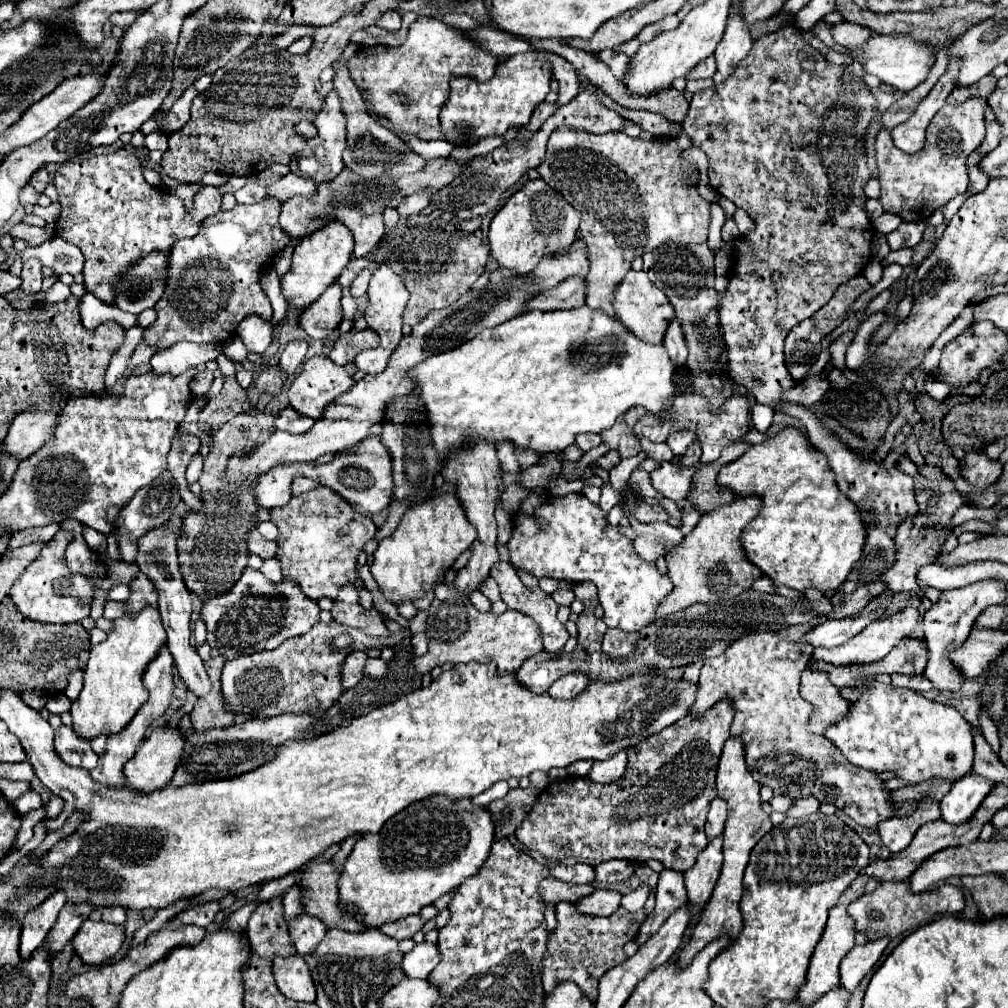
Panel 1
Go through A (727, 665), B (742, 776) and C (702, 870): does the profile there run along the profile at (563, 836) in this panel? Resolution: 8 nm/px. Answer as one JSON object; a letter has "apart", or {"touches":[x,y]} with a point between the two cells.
{"A":{"touches":[713,705]},"B":{"touches":[717,766]},"C":{"touches":[696,857]}}

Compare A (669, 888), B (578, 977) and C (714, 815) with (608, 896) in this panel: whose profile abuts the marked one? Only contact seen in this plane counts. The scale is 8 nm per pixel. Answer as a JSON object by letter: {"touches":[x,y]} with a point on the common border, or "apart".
{"A":"apart","B":{"touches":[593,914]},"C":"apart"}

